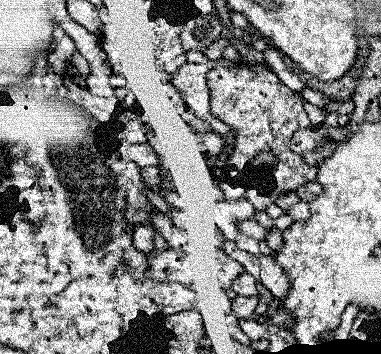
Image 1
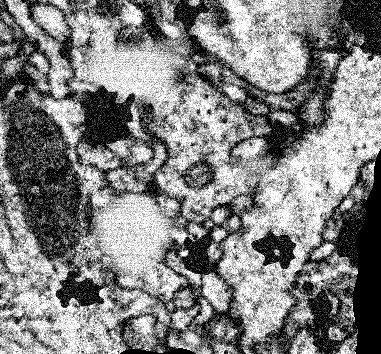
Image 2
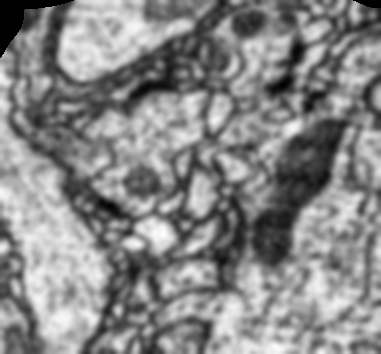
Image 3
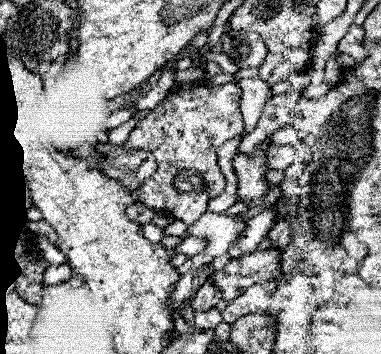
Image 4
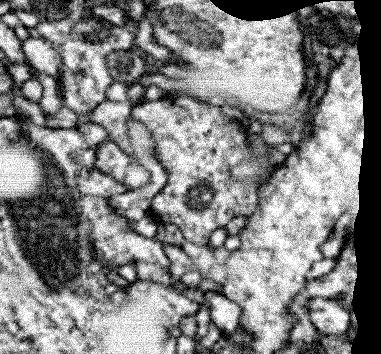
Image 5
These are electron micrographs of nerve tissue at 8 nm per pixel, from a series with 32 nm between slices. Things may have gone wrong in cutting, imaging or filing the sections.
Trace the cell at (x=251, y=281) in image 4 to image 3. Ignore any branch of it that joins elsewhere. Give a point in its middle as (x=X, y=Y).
(x=178, y=277)

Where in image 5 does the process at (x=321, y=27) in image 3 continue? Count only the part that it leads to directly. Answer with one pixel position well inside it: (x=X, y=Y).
(x=39, y=54)

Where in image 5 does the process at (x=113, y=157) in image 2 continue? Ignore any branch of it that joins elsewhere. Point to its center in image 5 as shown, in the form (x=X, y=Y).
(x=101, y=185)

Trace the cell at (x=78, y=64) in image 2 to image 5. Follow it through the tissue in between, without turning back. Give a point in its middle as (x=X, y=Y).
(x=83, y=83)

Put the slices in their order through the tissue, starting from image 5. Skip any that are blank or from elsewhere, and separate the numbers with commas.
5, 2, 1, 4, 3

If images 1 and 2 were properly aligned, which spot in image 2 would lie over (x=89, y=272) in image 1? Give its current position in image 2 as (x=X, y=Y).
(x=49, y=274)

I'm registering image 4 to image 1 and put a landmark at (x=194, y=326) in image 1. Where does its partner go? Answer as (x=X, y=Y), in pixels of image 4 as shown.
(x=242, y=332)

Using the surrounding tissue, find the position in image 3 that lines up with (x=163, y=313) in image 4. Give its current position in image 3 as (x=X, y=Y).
(x=93, y=305)

